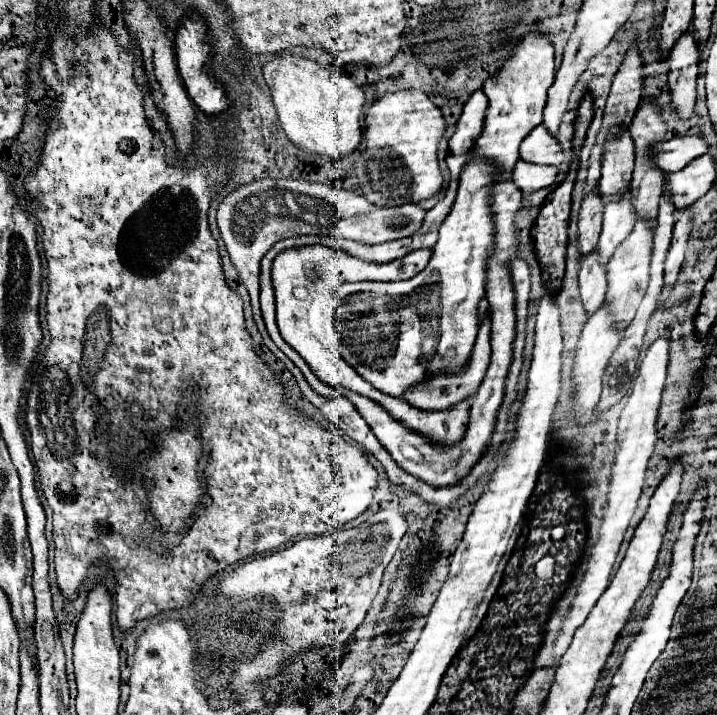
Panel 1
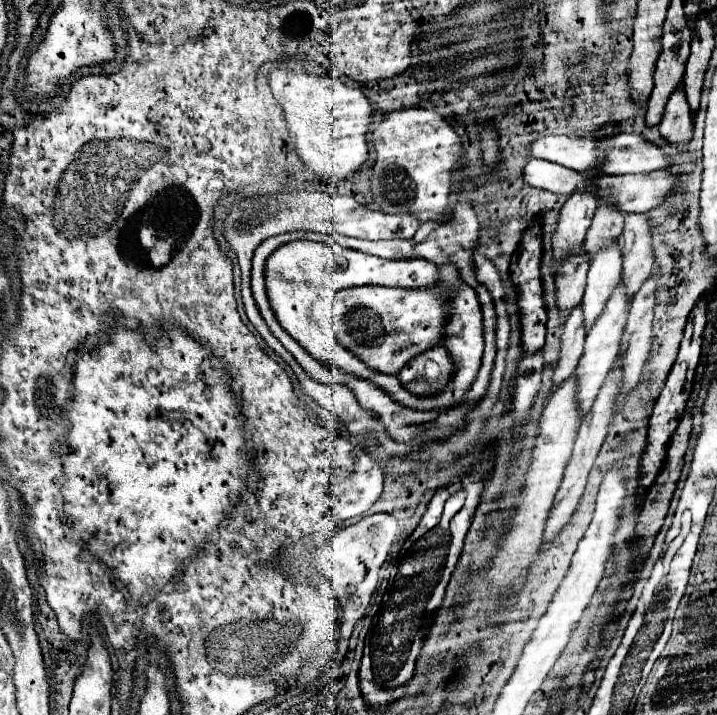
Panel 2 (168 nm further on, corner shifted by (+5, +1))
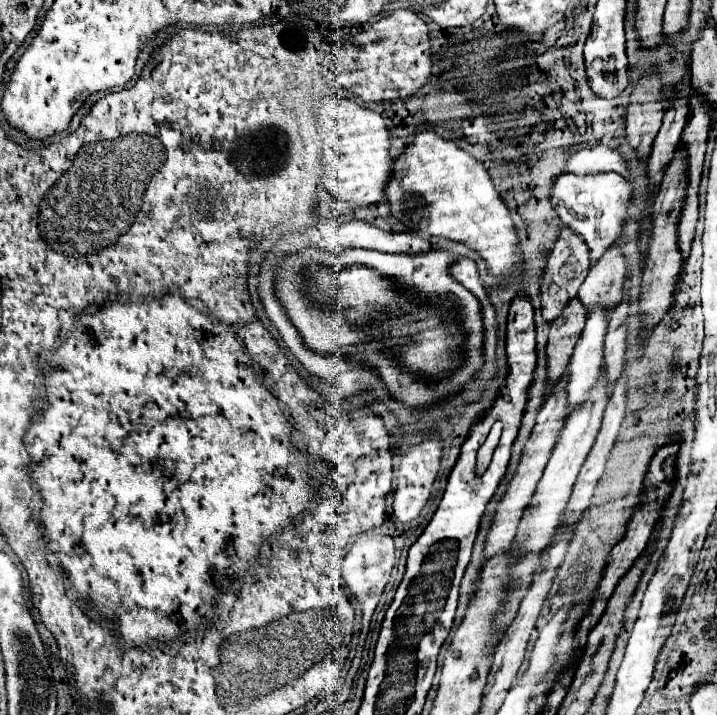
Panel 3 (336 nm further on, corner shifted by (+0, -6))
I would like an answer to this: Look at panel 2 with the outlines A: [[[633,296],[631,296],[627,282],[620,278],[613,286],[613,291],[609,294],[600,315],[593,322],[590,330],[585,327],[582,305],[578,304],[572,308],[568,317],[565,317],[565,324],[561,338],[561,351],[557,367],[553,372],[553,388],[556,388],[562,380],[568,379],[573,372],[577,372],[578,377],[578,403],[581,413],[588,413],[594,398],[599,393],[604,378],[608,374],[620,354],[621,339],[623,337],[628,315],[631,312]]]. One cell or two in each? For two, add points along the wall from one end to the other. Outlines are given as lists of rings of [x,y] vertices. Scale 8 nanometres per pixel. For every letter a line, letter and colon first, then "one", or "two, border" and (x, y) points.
A: two, border (587, 330), (582, 354), (577, 362), (576, 370)

